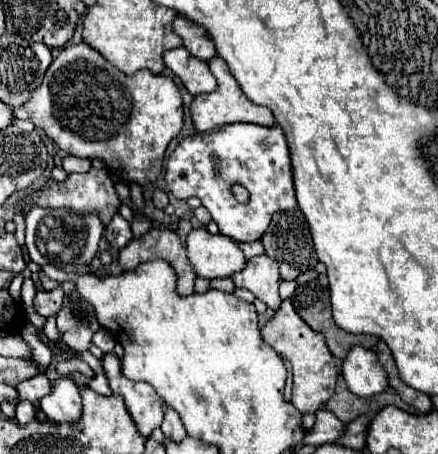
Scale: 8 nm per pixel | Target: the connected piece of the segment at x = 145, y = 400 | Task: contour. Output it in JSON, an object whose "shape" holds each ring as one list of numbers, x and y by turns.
{"shape":[[113,354,103,358,103,370,109,378,109,386,115,394,119,394,131,414,141,436,149,438,155,428,161,426,163,420,163,398,157,396,155,388,149,382,131,382,119,372,119,360]]}

